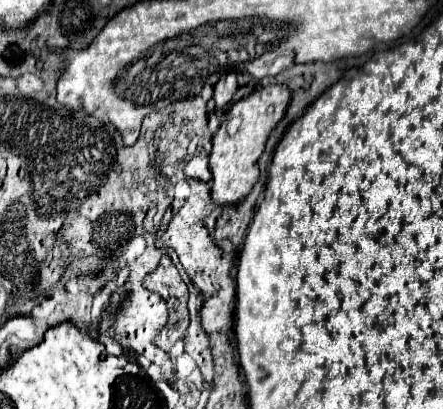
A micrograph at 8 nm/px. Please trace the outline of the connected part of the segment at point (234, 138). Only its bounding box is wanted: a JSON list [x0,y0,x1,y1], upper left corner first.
[209,85,291,205]

